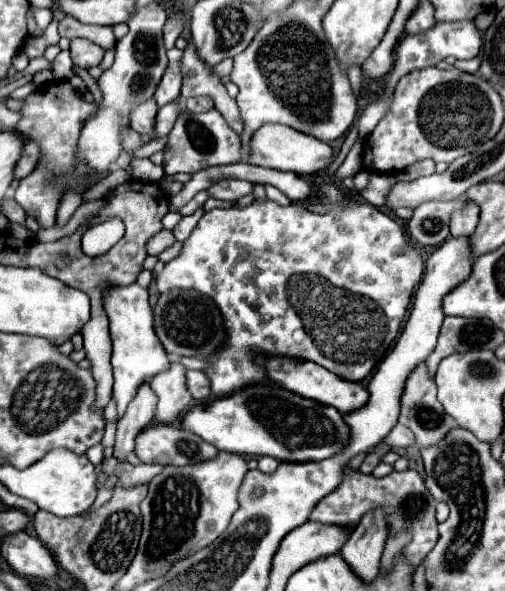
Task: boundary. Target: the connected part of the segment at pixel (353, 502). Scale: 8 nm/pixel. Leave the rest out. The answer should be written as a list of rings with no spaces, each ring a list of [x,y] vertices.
[[[347,467],[341,485],[333,493],[329,493],[325,499],[321,499],[321,503],[317,503],[309,519],[319,521],[319,523],[329,523],[329,525],[355,527],[367,511],[377,509],[377,507],[385,509],[387,519],[391,523],[391,531],[411,529],[413,539],[403,549],[403,555],[417,567],[427,557],[427,553],[435,547],[439,533],[437,533],[437,521],[435,521],[435,499],[427,491],[421,475],[413,469],[407,469],[403,473],[391,471],[389,475],[377,479],[373,475],[363,475]]]

